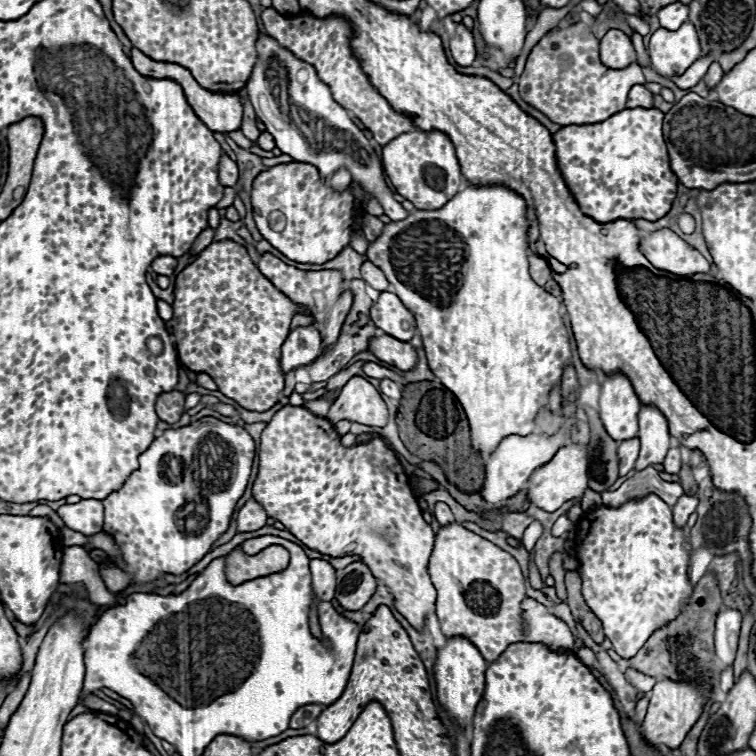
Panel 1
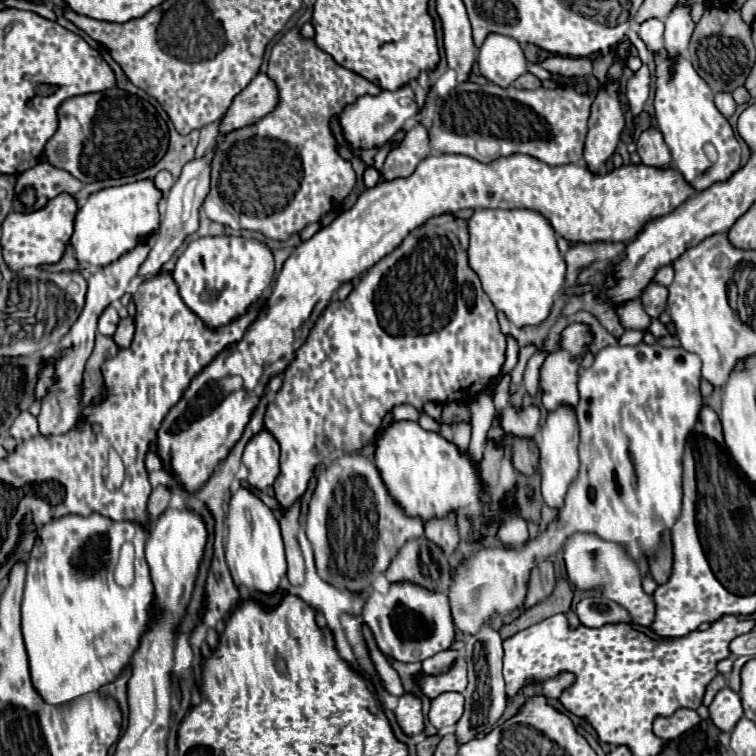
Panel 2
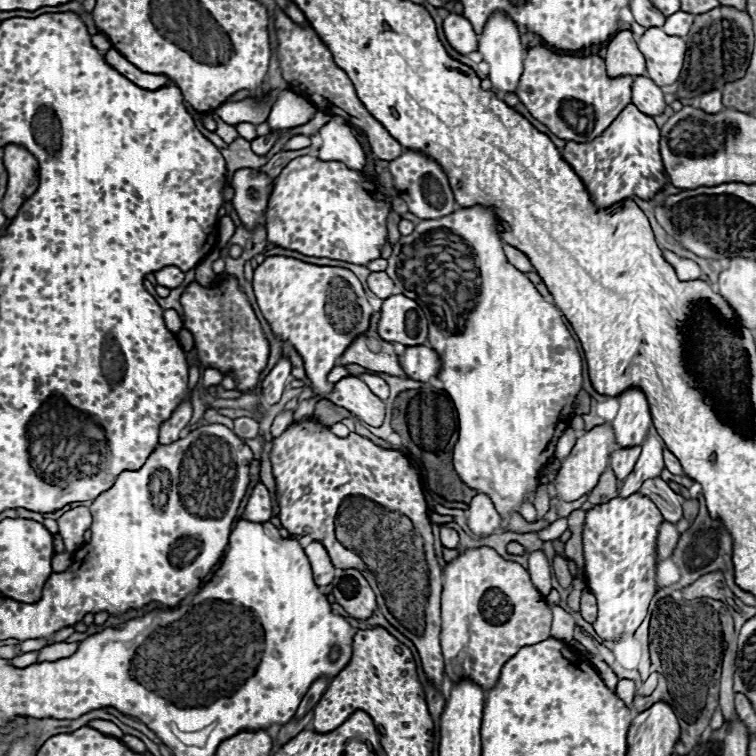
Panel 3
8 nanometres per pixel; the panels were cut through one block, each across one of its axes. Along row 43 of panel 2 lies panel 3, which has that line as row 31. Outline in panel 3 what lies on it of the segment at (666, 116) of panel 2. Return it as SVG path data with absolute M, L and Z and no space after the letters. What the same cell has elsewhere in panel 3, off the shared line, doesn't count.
M648 28L638 38L638 48L646 56L648 76L656 86L670 86L678 80L686 54L684 38L668 36L662 28Z

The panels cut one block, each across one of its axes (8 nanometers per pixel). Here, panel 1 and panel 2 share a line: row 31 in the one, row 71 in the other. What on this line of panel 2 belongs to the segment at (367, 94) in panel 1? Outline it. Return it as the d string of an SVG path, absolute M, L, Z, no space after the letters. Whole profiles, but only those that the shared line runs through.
M298 28L288 30L270 52L266 74L278 88L278 104L264 118L246 128L222 134L212 156L212 186L204 200L204 212L210 220L230 226L234 230L258 230L268 238L286 240L304 226L318 222L324 214L334 210L356 186L356 172L350 162L336 152L336 140L330 132L330 118L338 116L346 104L358 96L378 94L380 88L356 72L336 64L322 52L314 40L300 36Z

